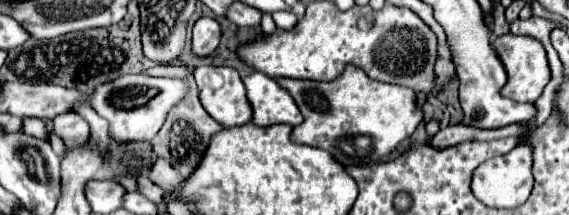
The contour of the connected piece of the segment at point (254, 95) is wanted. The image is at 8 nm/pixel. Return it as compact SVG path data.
M254 73L244 79L248 101L254 109L254 125L270 127L276 123L300 125L304 121L300 109L296 107L290 93L286 93L278 83L262 73Z

